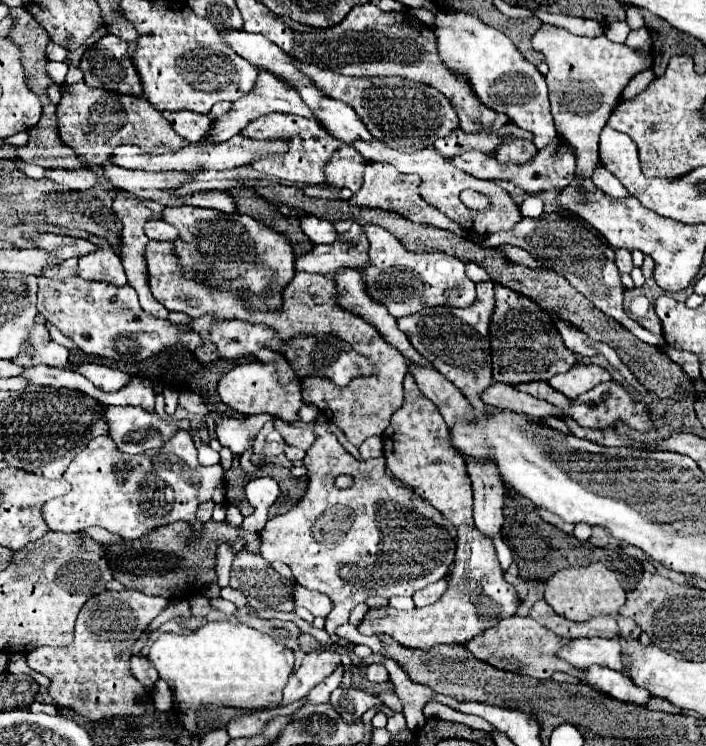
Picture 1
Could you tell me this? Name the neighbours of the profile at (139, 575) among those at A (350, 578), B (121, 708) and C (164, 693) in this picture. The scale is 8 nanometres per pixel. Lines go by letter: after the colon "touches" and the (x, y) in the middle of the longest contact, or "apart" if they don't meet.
A: touches (260, 542)
B: touches (148, 594)
C: apart

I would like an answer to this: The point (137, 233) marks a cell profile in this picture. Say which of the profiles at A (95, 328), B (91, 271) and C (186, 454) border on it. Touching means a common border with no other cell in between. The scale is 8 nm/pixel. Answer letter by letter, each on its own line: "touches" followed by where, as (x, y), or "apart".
A: touches (142, 307)
B: touches (123, 268)
C: apart

